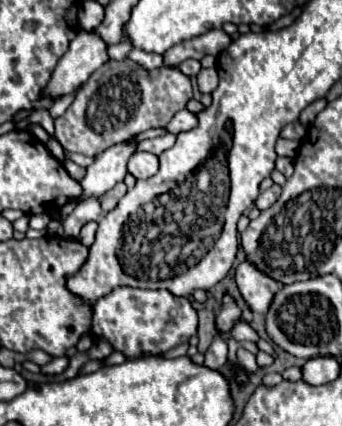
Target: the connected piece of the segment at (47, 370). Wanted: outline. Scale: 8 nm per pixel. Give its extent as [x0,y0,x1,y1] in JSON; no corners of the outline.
[41,356,69,375]

